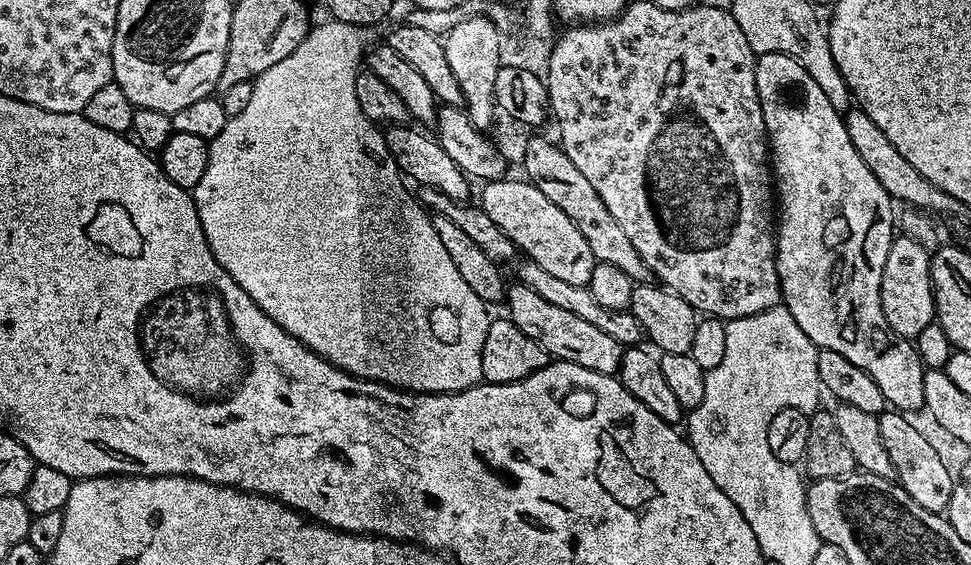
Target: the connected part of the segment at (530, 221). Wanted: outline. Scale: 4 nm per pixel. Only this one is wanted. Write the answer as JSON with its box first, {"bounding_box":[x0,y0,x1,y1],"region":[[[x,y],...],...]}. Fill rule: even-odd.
{"bounding_box":[478,179,598,288],"region":[[[519,179],[487,181],[481,187],[484,189],[480,192],[478,204],[527,259],[538,262],[542,270],[550,270],[550,274],[574,286],[587,288],[590,274],[594,274],[598,261],[586,238],[582,238],[582,230],[578,230],[578,226],[574,226],[574,222],[570,222],[570,218],[566,218],[566,214],[562,214],[562,210],[558,210],[558,206],[554,206],[546,194],[542,194],[542,190],[529,184],[527,179]]]}

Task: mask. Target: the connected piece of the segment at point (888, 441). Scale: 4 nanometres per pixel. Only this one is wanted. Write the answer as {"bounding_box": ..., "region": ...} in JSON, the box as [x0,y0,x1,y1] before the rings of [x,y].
{"bounding_box":[880,410,954,514],"region":[[[885,410],[880,413],[880,429],[882,442],[886,446],[886,454],[890,454],[890,462],[894,462],[895,479],[900,487],[922,506],[922,510],[930,510],[944,514],[950,506],[950,496],[954,487],[952,472],[940,452],[928,441],[928,436],[920,428],[915,428],[900,410]]]}

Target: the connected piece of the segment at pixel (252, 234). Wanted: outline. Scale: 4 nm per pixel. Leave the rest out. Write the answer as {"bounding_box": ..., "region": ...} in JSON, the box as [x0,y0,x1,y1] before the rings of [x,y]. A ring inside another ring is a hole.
{"bounding_box":[191,19,490,392],"region":[[[325,19],[325,24],[309,27],[308,36],[298,46],[298,50],[294,50],[294,54],[282,58],[282,62],[277,62],[274,66],[270,66],[270,70],[261,72],[253,83],[253,94],[247,107],[243,108],[242,114],[234,114],[228,118],[226,126],[222,126],[222,134],[218,134],[208,145],[209,161],[206,162],[206,170],[202,173],[202,178],[198,179],[198,184],[191,190],[192,197],[196,203],[198,210],[198,218],[202,218],[202,230],[206,234],[206,242],[210,246],[210,250],[214,254],[214,258],[218,262],[218,266],[222,266],[222,270],[226,270],[226,274],[230,274],[230,278],[234,278],[234,282],[238,282],[238,286],[242,286],[242,290],[246,290],[246,294],[250,294],[250,298],[254,298],[254,302],[258,302],[258,306],[270,318],[274,318],[274,322],[284,325],[286,334],[290,334],[294,338],[298,338],[298,342],[302,342],[308,348],[316,351],[323,359],[328,360],[332,364],[339,366],[344,372],[350,373],[352,376],[359,376],[362,380],[374,380],[378,384],[388,383],[392,388],[402,388],[406,392],[419,392],[427,390],[429,392],[461,392],[467,388],[473,388],[475,384],[481,383],[484,379],[482,374],[482,346],[486,342],[486,330],[490,323],[489,305],[484,303],[482,298],[478,298],[478,294],[474,294],[474,290],[470,290],[469,283],[458,274],[457,267],[450,260],[450,256],[446,254],[446,249],[442,246],[442,241],[438,238],[438,231],[432,225],[432,216],[426,211],[415,195],[408,193],[409,185],[406,183],[405,177],[402,175],[400,167],[394,162],[394,158],[388,149],[388,143],[384,141],[384,132],[373,121],[366,118],[366,114],[362,114],[362,106],[358,106],[356,95],[354,94],[354,82],[356,81],[356,73],[361,71],[362,61],[365,59],[366,53],[369,51],[368,32],[360,28],[356,24],[350,22],[342,22],[341,20]]]}

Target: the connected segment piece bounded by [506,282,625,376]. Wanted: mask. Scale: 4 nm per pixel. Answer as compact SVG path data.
M513 283L506 292L507 315L534 342L538 342L548 352L549 357L576 364L586 372L597 372L607 376L616 376L620 371L620 363L624 358L625 345L614 342L610 334L598 330L598 326L590 326L578 314L570 314L570 310L562 310L558 306L546 302L546 298L534 294L534 290L525 284Z

